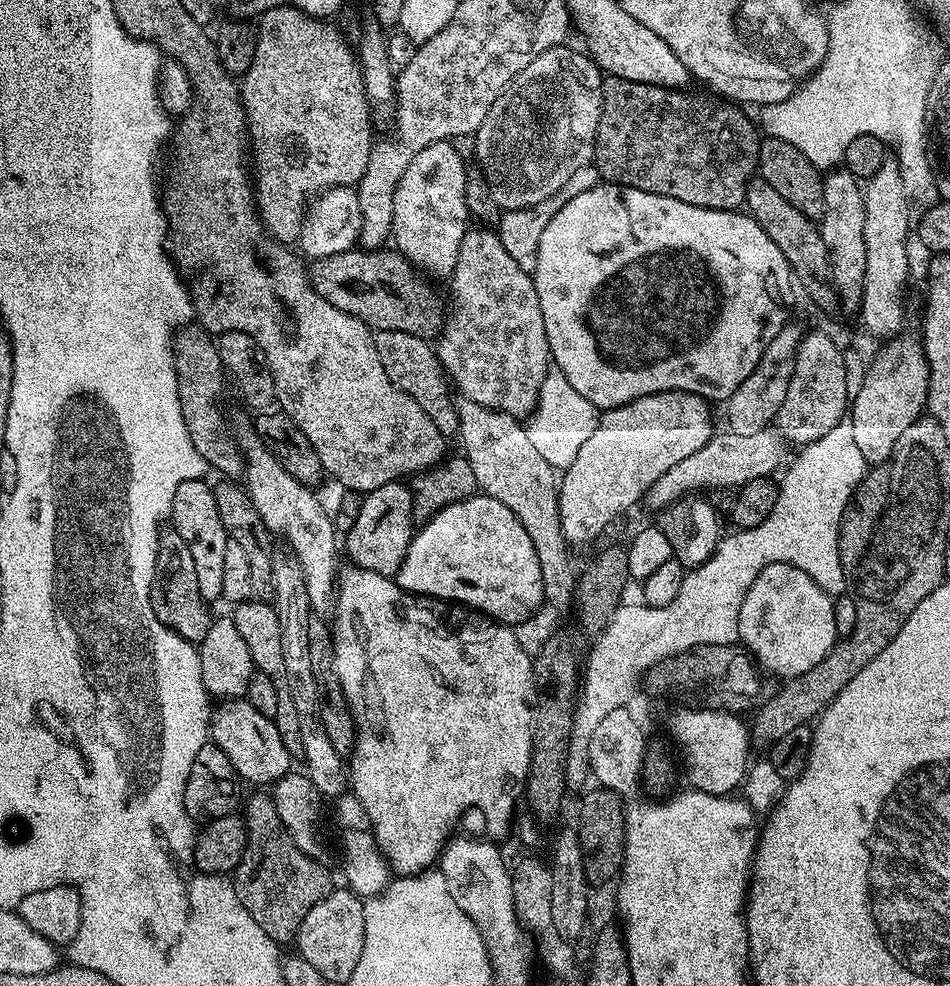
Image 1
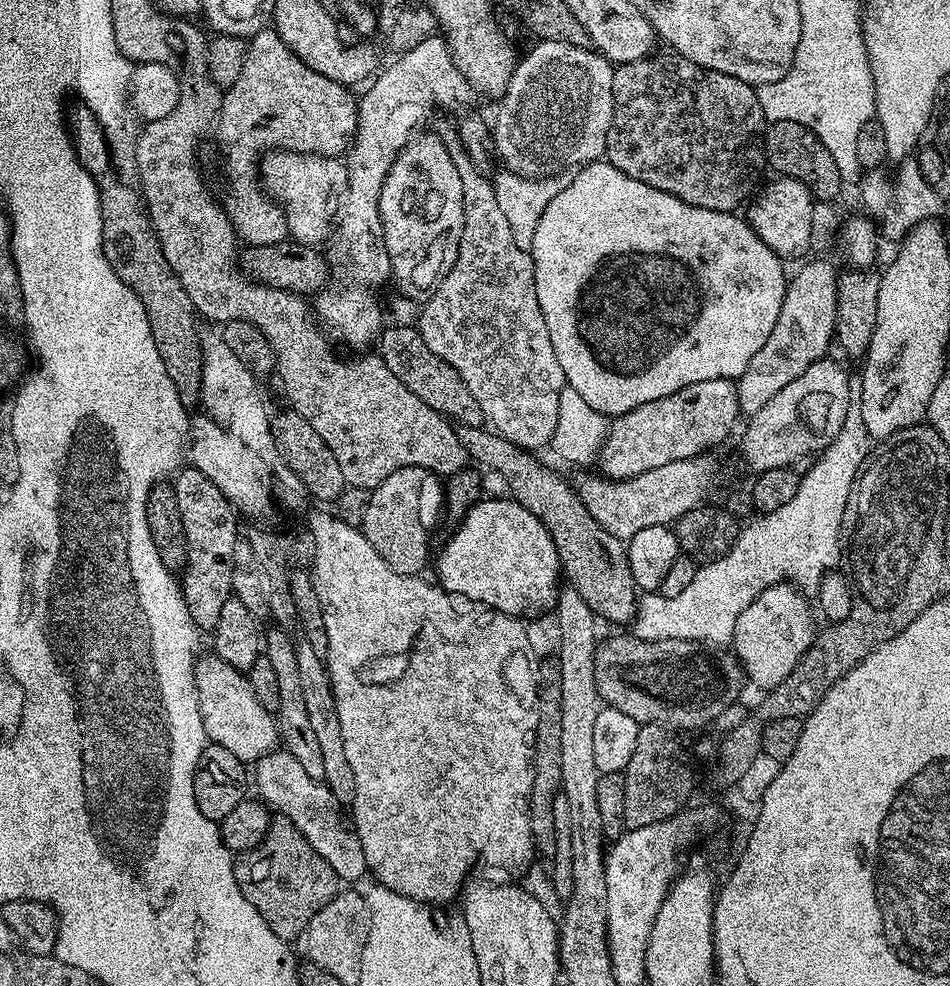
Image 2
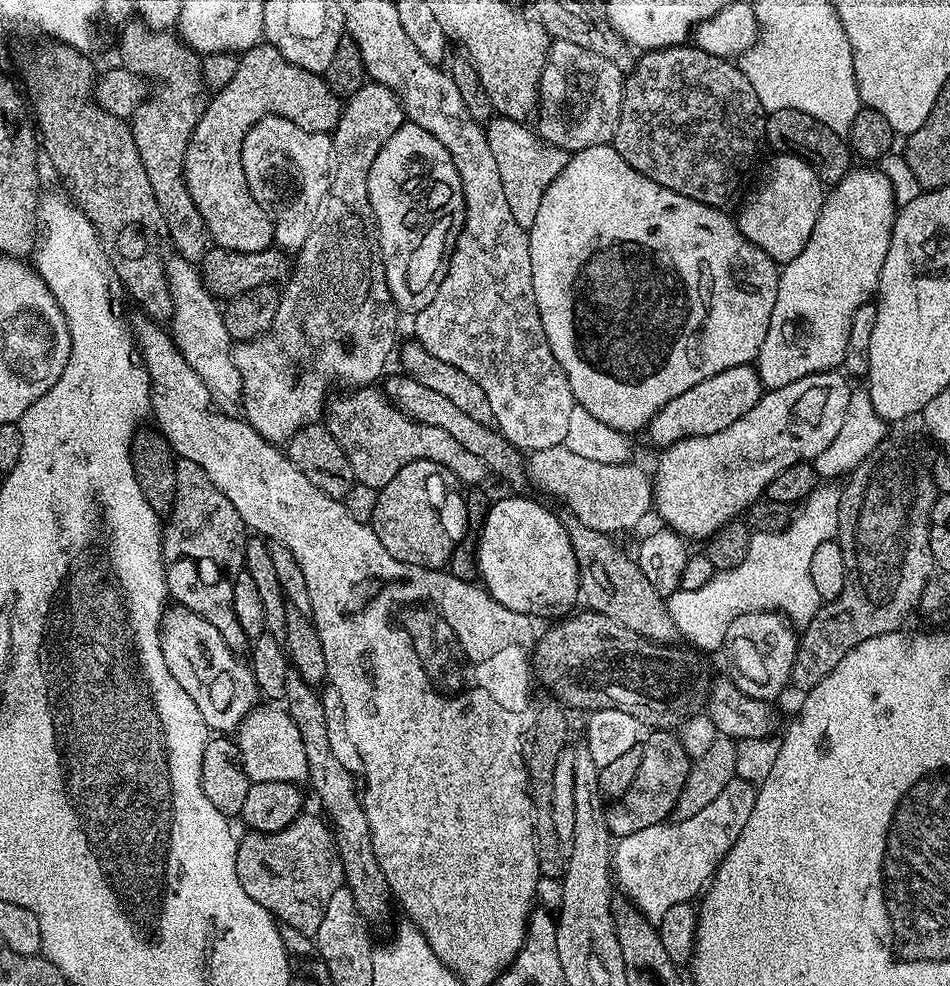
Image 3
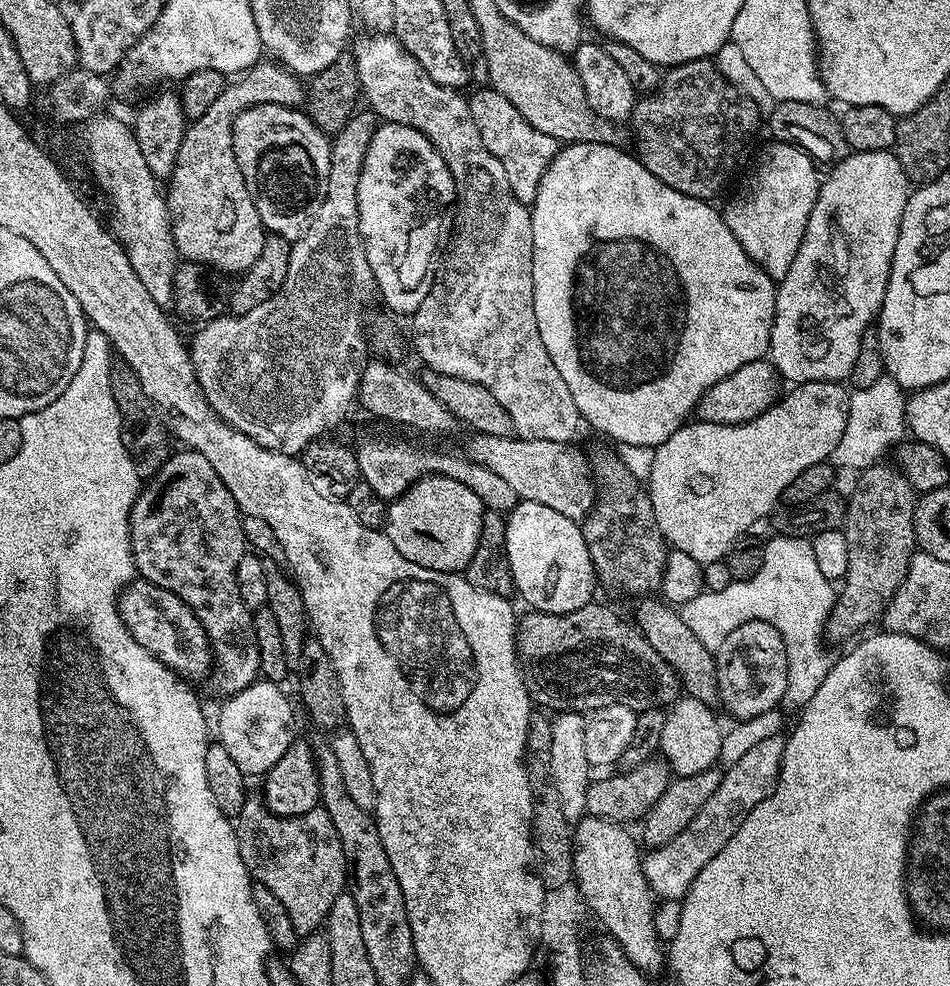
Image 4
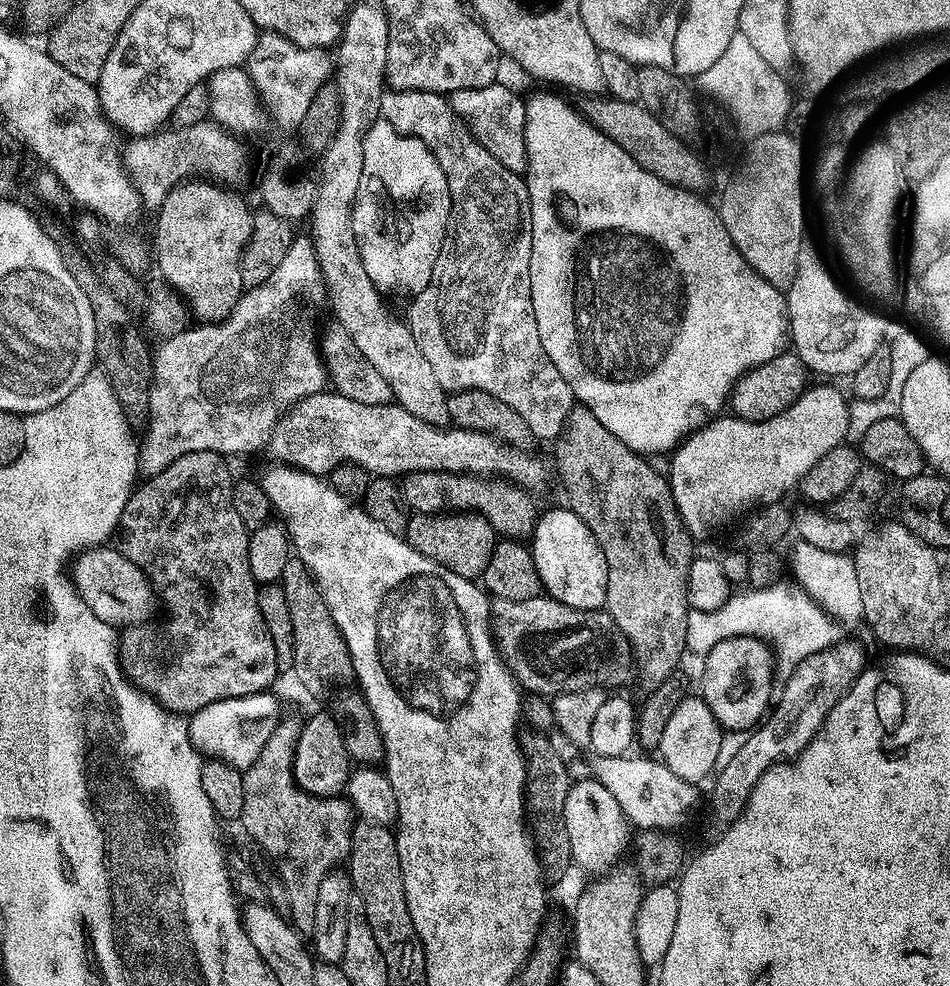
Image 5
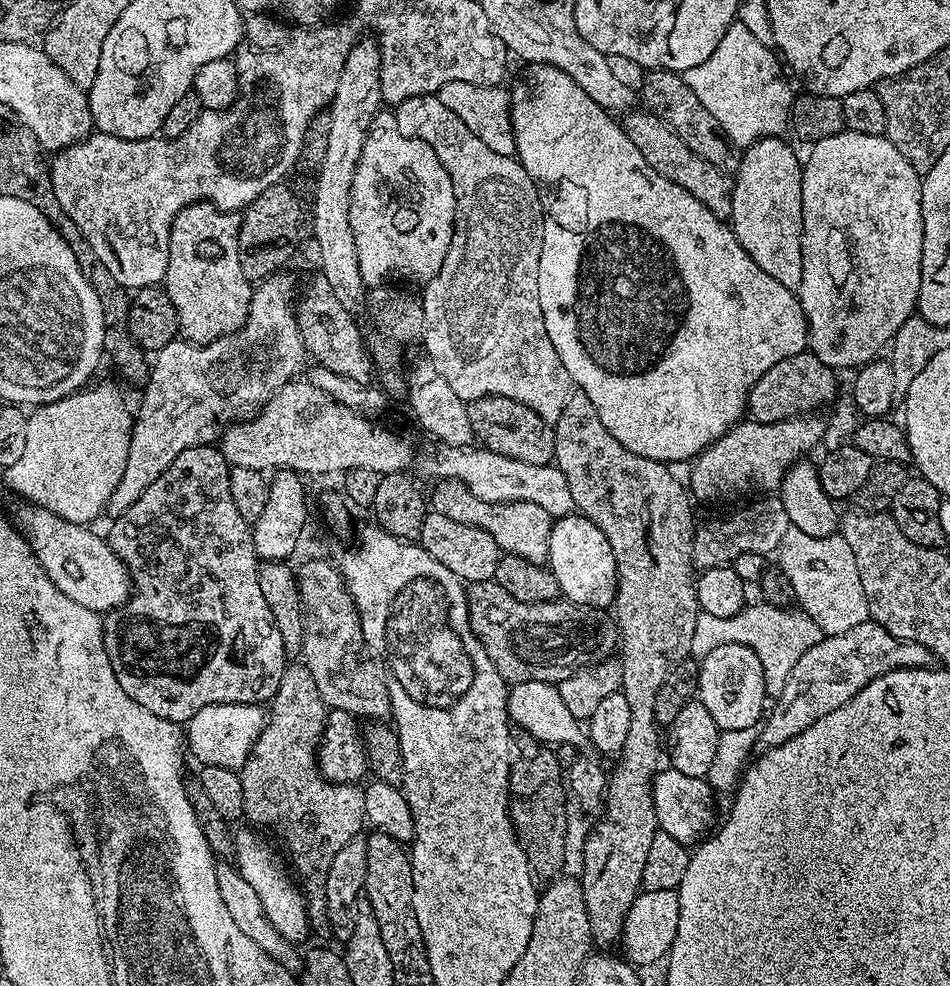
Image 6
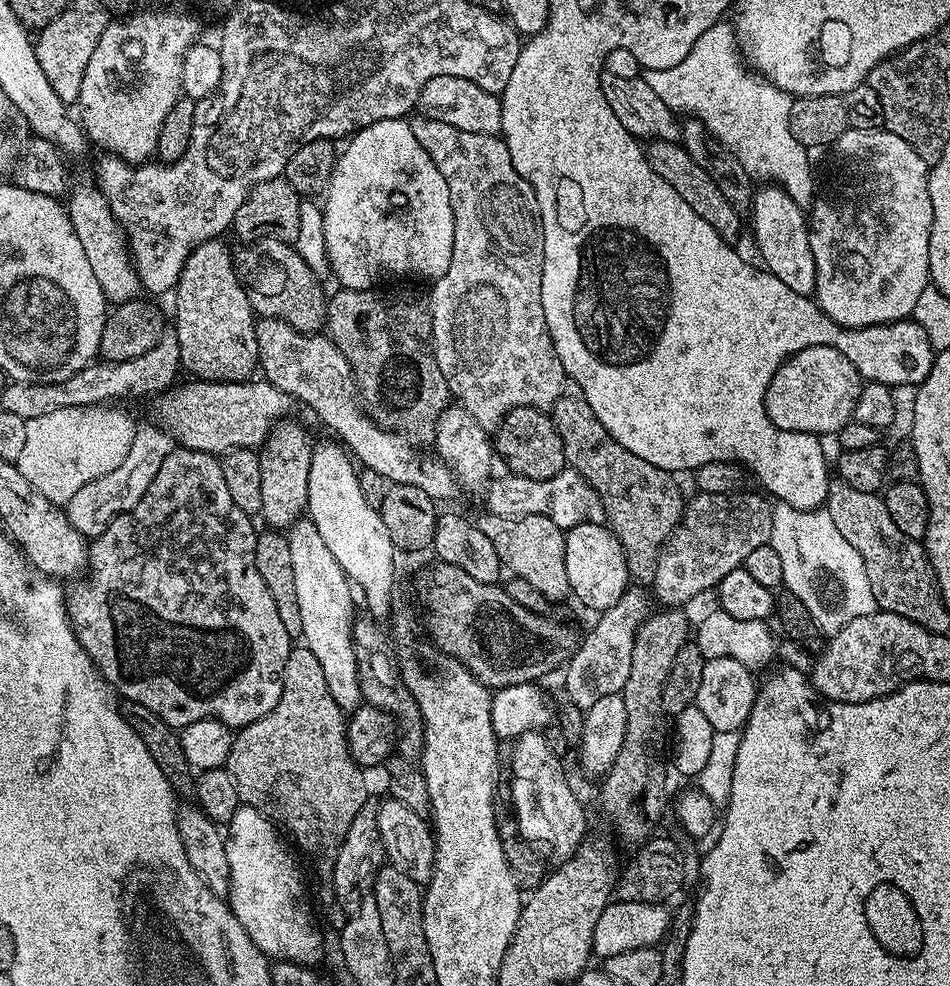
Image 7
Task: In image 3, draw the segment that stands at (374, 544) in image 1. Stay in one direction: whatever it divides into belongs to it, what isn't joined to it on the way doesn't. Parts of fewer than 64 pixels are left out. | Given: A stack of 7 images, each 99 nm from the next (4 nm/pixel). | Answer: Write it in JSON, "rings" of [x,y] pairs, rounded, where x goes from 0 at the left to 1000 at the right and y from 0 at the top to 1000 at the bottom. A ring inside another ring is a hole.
{"rings":[[[452,467],[427,469],[406,493],[399,495],[394,509],[389,530],[406,562],[432,574],[466,577],[478,559],[476,544],[467,537],[467,527],[476,527],[486,519],[486,507],[480,504],[480,495],[481,485],[469,473]]]}

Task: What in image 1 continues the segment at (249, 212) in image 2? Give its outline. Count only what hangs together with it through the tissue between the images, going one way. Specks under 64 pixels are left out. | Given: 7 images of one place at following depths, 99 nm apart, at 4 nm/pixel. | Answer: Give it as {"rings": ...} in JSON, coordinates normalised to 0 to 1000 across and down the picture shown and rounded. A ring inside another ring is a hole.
{"rings":[[[299,3],[292,8],[277,12],[272,18],[269,28],[269,46],[267,47],[267,63],[263,63],[263,71],[259,71],[252,82],[253,102],[257,104],[257,115],[261,121],[261,137],[263,139],[263,158],[267,163],[267,190],[269,193],[269,214],[274,217],[274,226],[298,247],[307,249],[315,244],[316,236],[320,234],[320,221],[324,208],[341,194],[342,191],[365,191],[379,186],[381,176],[385,176],[385,168],[389,164],[394,137],[387,127],[389,111],[385,91],[383,90],[383,75],[379,67],[376,54],[372,46],[363,41],[357,27],[349,28],[344,19],[324,16],[317,8],[307,7],[306,3]]]}

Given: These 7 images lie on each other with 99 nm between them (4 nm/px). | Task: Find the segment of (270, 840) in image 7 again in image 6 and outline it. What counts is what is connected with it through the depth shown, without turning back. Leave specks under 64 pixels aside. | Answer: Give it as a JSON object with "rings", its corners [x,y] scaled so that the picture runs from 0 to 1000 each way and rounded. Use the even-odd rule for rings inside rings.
{"rings":[[[269,842],[261,843],[265,844],[249,843],[246,848],[248,854],[248,870],[246,875],[248,880],[255,886],[255,890],[259,890],[259,895],[263,895],[263,899],[267,899],[267,907],[272,907],[272,915],[276,917],[276,923],[280,923],[280,931],[284,935],[284,939],[288,939],[288,943],[293,943],[293,947],[297,947],[297,951],[308,955],[316,955],[316,952],[324,945],[324,925],[320,922],[320,909],[312,902],[311,895],[303,889],[304,881],[302,879],[299,881],[295,877],[295,872],[291,869],[289,862],[273,848],[275,845]]]}

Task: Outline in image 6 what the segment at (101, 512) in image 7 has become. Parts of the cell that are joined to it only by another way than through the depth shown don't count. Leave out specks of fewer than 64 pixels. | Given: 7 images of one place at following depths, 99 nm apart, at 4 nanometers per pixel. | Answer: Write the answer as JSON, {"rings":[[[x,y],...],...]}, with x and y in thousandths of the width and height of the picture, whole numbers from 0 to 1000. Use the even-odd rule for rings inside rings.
{"rings":[[[299,278],[275,284],[268,289],[255,333],[219,349],[201,349],[196,344],[186,343],[162,358],[156,384],[149,394],[152,403],[147,406],[147,415],[141,418],[133,477],[128,477],[128,489],[120,493],[120,501],[116,501],[114,506],[112,519],[116,521],[115,524],[121,525],[137,517],[137,513],[141,513],[141,509],[154,501],[162,485],[166,485],[166,481],[171,481],[171,477],[175,477],[175,473],[179,473],[179,469],[192,460],[192,456],[214,450],[226,451],[237,434],[268,422],[294,394],[306,389],[319,378],[316,376],[320,373],[322,358],[312,330],[311,294],[308,286],[302,284]]]}

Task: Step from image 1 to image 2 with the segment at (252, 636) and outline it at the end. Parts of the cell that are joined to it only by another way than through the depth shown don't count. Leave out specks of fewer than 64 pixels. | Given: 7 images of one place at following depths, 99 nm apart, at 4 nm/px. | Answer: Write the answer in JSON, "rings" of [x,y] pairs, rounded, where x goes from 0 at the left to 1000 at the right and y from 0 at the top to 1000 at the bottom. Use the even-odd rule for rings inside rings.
{"rings":[[[289,635],[283,636],[283,638],[283,641],[281,638],[280,648],[276,653],[276,661],[282,666],[284,675],[288,675],[288,680],[293,684],[293,716],[295,718],[289,722],[288,729],[298,762],[309,765],[309,769],[314,769],[314,773],[318,773],[318,778],[322,780],[322,785],[326,785],[326,789],[340,792],[339,757],[335,754],[335,744],[331,744],[324,721],[322,721],[322,711],[318,705],[318,692],[314,689],[312,653],[308,650],[303,650],[304,642],[300,638]]]}

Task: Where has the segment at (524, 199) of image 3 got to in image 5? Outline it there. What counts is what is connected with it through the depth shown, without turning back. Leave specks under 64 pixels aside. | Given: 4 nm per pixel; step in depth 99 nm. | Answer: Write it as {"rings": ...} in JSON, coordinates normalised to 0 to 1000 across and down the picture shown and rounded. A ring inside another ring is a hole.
{"rings":[[[523,83],[516,87],[496,89],[495,91],[482,91],[475,94],[474,104],[478,113],[483,116],[485,122],[497,134],[508,150],[516,152],[528,168],[538,174],[548,176],[556,173],[556,153],[554,152],[554,105],[543,93],[538,93],[529,83]]]}

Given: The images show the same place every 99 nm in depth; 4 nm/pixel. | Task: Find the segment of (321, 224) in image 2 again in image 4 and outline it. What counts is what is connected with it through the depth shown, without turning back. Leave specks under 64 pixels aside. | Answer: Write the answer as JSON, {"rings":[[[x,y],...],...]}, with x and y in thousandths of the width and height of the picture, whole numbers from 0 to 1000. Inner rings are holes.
{"rings":[[[272,105],[263,108],[259,112],[255,112],[244,125],[244,147],[246,148],[246,160],[248,161],[248,170],[255,172],[255,181],[259,185],[259,189],[265,198],[267,209],[272,213],[272,217],[276,221],[279,232],[287,239],[295,239],[298,243],[311,245],[315,239],[322,237],[322,233],[326,229],[326,225],[335,217],[335,209],[341,203],[343,197],[343,181],[347,181],[347,156],[349,155],[349,147],[346,139],[341,137],[339,132],[335,132],[335,128],[331,128],[331,124],[324,119],[323,113],[317,112],[315,109],[302,110],[296,105]]]}

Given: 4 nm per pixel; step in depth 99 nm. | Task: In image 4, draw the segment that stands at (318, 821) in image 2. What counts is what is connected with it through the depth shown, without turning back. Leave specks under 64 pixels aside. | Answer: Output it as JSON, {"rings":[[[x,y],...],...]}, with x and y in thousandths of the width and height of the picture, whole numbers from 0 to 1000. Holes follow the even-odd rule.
{"rings":[[[274,688],[259,700],[243,703],[232,718],[229,753],[238,757],[242,769],[246,769],[258,788],[277,788],[309,754],[307,741],[312,738],[312,726],[302,704],[295,698],[298,697],[294,693]]]}

